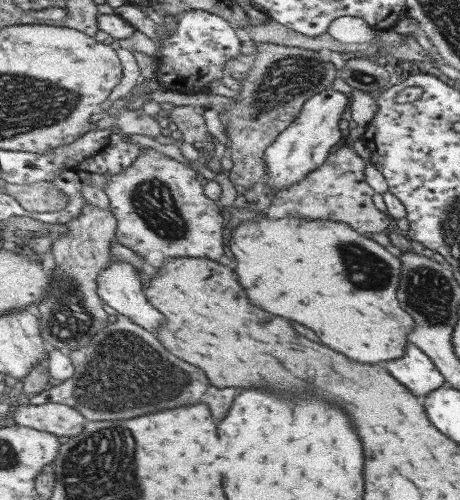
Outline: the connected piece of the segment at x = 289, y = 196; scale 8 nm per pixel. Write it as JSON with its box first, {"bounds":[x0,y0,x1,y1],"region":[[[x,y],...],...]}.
{"bounds":[268,142,390,235],"region":[[[348,142],[332,153],[322,167],[316,168],[306,179],[292,188],[278,192],[268,205],[269,217],[274,219],[298,216],[308,220],[336,220],[350,224],[356,232],[367,235],[368,232],[382,232],[390,226],[390,218],[380,212],[374,204],[374,187],[366,181],[366,162]]]}

